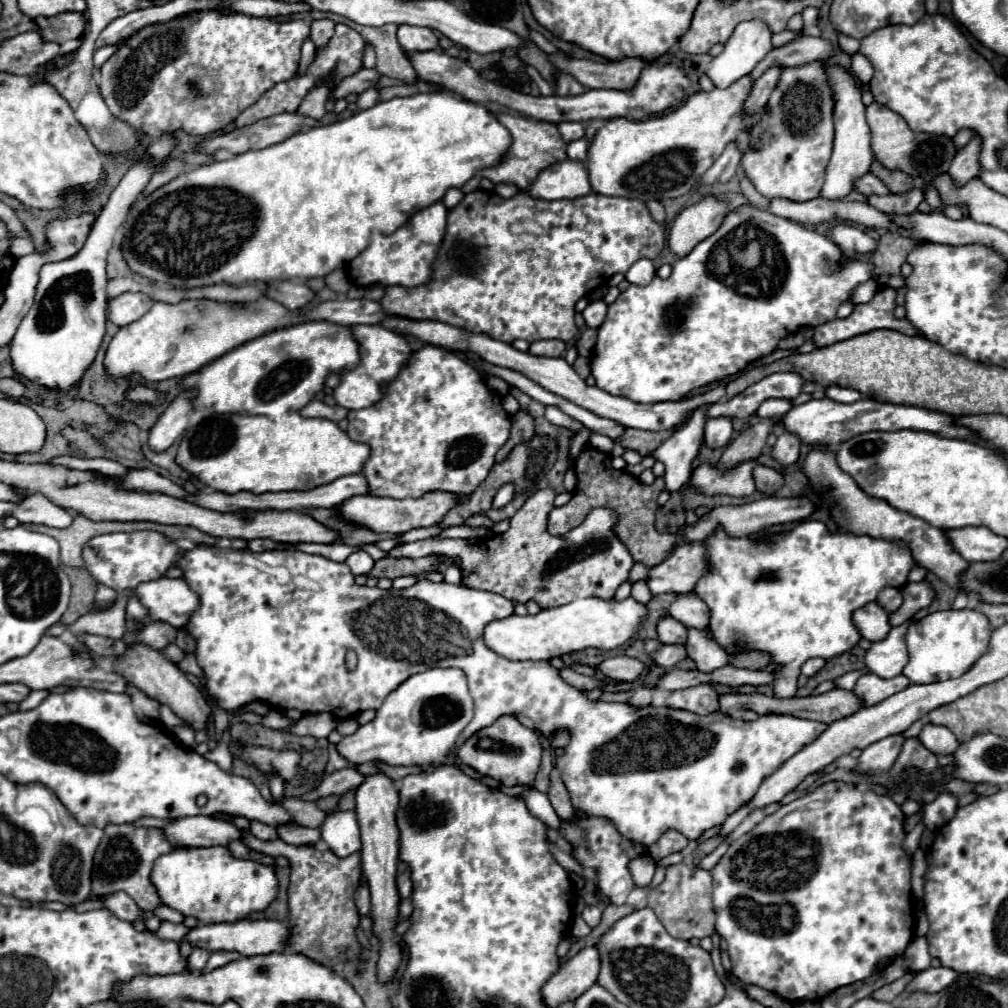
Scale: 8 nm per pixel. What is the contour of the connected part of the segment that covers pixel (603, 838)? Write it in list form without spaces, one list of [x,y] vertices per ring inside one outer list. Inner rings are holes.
[[[576,817],[572,821],[560,823],[560,835],[572,845],[572,857],[582,867],[594,867],[598,871],[598,887],[600,891],[614,903],[624,905],[628,893],[634,889],[634,881],[628,869],[628,863],[634,857],[640,857],[648,853],[648,845],[640,845],[634,841],[628,841],[618,833],[614,824],[604,817]]]

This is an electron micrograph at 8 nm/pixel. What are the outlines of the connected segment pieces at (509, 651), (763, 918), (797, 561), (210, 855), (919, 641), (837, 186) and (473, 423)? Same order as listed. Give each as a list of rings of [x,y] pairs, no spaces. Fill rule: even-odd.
[[[586,597],[554,609],[542,609],[536,615],[508,615],[504,619],[490,621],[484,627],[484,643],[494,653],[512,661],[550,659],[560,657],[562,653],[576,653],[588,647],[610,651],[618,649],[630,637],[634,637],[646,619],[648,607],[644,603],[634,601],[632,597],[622,601]]]
[[[832,781],[824,783],[816,789],[816,797],[804,795],[784,807],[780,807],[776,813],[768,815],[764,821],[760,821],[752,831],[744,833],[736,841],[732,841],[726,855],[718,861],[718,865],[710,871],[714,879],[714,911],[716,911],[716,933],[726,939],[728,943],[728,955],[732,963],[732,973],[744,981],[758,985],[762,989],[768,989],[776,993],[778,997],[786,1001],[820,1001],[828,993],[832,993],[838,987],[864,981],[874,971],[882,969],[884,961],[892,961],[900,957],[908,943],[914,937],[914,911],[912,911],[912,891],[910,891],[910,857],[902,849],[902,841],[906,837],[904,831],[904,813],[900,807],[884,795],[876,795],[870,789],[862,789],[844,781]],[[810,801],[820,803],[814,811],[804,809]]]
[[[802,521],[798,527],[794,527],[792,531],[786,531],[786,533],[776,533],[772,537],[772,541],[766,541],[764,539],[764,533],[758,533],[758,541],[756,537],[740,537],[740,539],[732,539],[728,537],[722,529],[718,529],[714,535],[710,535],[706,541],[702,541],[706,545],[706,551],[708,551],[708,561],[712,563],[712,571],[706,573],[694,593],[710,607],[712,611],[712,619],[710,619],[710,631],[712,631],[712,637],[716,639],[716,643],[728,651],[728,653],[746,653],[746,651],[762,651],[762,653],[768,653],[770,655],[770,663],[778,665],[778,669],[774,669],[774,697],[792,697],[796,693],[796,681],[798,681],[798,675],[800,675],[800,665],[810,659],[810,657],[822,657],[822,659],[832,659],[832,657],[838,657],[846,651],[850,651],[858,639],[860,639],[860,633],[858,629],[854,627],[852,623],[852,613],[870,603],[870,601],[876,601],[878,597],[878,591],[892,585],[892,587],[898,587],[902,589],[908,581],[908,571],[916,565],[914,559],[912,559],[912,553],[910,549],[900,543],[900,541],[882,541],[882,539],[872,539],[872,537],[854,537],[854,535],[844,535],[844,533],[830,533],[828,527],[820,521]]]
[[[184,847],[166,853],[154,863],[152,883],[164,905],[186,917],[196,917],[200,925],[244,919],[254,911],[266,909],[278,893],[278,879],[272,867],[234,859],[226,847]]]
[[[974,609],[936,611],[920,621],[912,621],[906,633],[910,661],[902,675],[906,675],[916,685],[962,677],[988,651],[990,635],[992,627],[988,625],[988,617]]]
[[[822,63],[824,71],[828,73],[828,85],[832,85],[832,99],[834,99],[834,149],[830,163],[826,167],[826,181],[822,187],[822,199],[842,199],[852,191],[852,185],[858,177],[868,173],[874,153],[870,149],[870,129],[864,117],[864,103],[862,93],[848,69],[842,65],[828,65]]]
[[[434,345],[416,349],[408,357],[406,367],[384,385],[384,397],[370,407],[348,411],[348,421],[348,435],[354,441],[368,443],[372,449],[362,471],[370,483],[370,495],[396,499],[420,497],[436,489],[472,495],[494,465],[498,449],[510,437],[510,415],[502,407],[502,397],[486,387],[484,377],[474,367]]]

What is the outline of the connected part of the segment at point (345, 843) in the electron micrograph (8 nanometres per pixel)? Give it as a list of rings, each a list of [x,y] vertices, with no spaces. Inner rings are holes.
[[[354,811],[330,815],[322,825],[322,839],[338,855],[348,857],[360,851],[360,831]]]

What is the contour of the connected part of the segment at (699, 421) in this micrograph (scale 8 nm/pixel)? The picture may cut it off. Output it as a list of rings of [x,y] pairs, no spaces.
[[[710,404],[698,407],[692,412],[690,421],[678,429],[670,439],[666,439],[656,451],[654,459],[666,465],[666,491],[680,491],[692,475],[692,461],[698,453],[704,435],[704,421]]]

